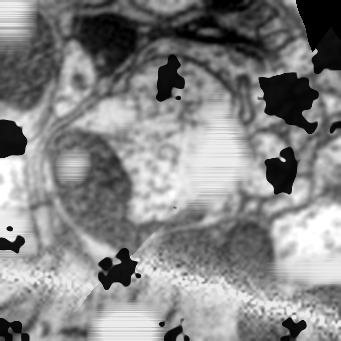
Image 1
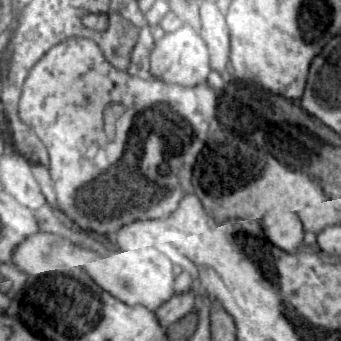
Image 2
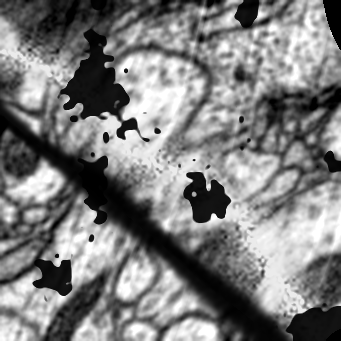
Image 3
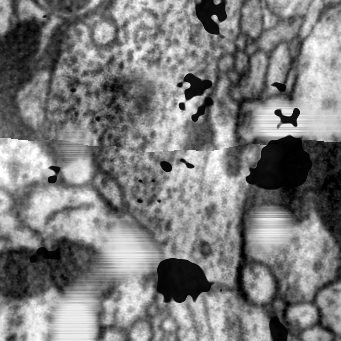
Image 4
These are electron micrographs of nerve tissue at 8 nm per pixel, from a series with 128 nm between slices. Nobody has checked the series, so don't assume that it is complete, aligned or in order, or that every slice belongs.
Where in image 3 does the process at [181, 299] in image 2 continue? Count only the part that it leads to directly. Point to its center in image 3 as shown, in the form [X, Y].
[0, 209]

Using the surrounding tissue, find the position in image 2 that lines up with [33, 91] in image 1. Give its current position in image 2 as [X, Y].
[2, 214]

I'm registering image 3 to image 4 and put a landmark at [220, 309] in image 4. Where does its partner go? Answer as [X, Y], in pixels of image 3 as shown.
[87, 255]

